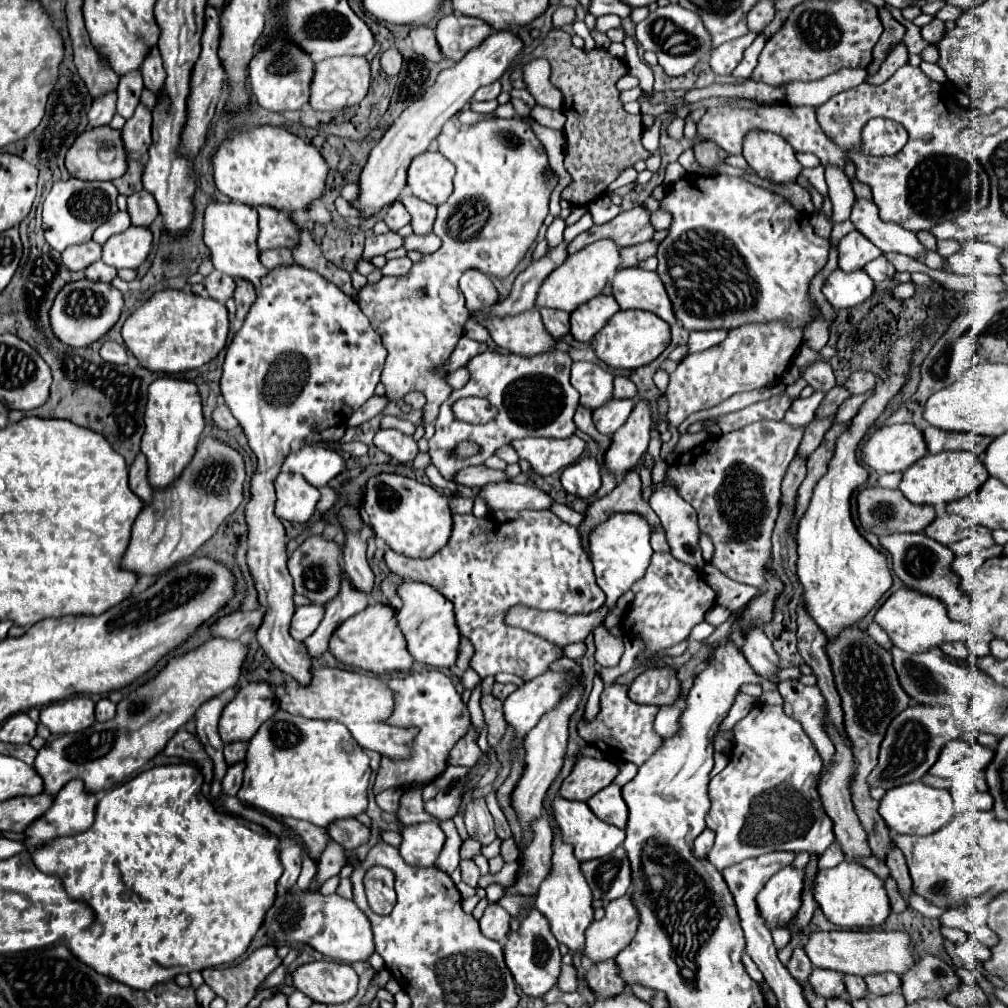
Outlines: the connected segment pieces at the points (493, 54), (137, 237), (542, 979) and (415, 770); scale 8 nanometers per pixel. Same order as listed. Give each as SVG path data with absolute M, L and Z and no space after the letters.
M504 28L504 32L492 32L482 44L472 48L460 62L456 62L452 68L442 70L436 82L424 92L424 96L412 102L400 114L400 118L384 132L382 140L372 148L366 166L360 174L358 198L350 200L350 206L358 210L358 216L362 220L376 216L378 212L382 212L382 208L390 206L402 194L402 190L406 188L406 170L412 158L426 152L430 142L440 134L442 126L470 102L478 88L496 82L510 68L510 64L522 52L522 48L522 40L516 34L512 34L510 28Z
M130 226L128 230L108 238L102 260L114 268L138 268L152 250L152 232L144 226Z
M532 910L528 918L522 920L520 928L516 932L508 934L508 940L504 944L504 962L520 990L526 996L544 996L552 986L556 986L558 974L560 974L560 948L554 940L544 916L540 912Z
M422 670L408 674L406 678L390 678L388 688L394 692L394 712L388 718L388 724L418 728L418 734L414 738L416 754L410 754L406 760L392 760L388 756L382 756L374 782L374 794L380 794L388 788L404 788L412 784L426 786L434 782L448 766L448 752L470 730L468 708L444 672Z

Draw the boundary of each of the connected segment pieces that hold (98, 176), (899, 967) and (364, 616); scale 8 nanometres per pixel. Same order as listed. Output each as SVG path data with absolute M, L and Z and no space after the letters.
M96 126L82 132L66 152L66 168L70 176L80 180L116 180L128 170L128 154L122 132L110 126Z
M816 930L810 934L804 952L816 968L828 968L856 976L880 972L896 972L902 976L916 962L916 950L912 948L912 944L908 944L908 936L904 936L904 932L886 930Z
M370 604L352 620L346 620L334 634L332 634L332 644L330 652L344 664L358 666L362 670L368 670L378 676L388 676L394 672L408 672L414 664L414 658L410 656L406 648L404 634L398 626L396 610L386 606L386 604Z

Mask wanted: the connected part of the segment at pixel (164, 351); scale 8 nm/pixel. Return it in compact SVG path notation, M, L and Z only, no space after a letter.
M164 290L154 294L138 310L134 310L122 326L126 348L138 364L150 372L176 374L198 368L216 358L228 336L226 306L184 290Z

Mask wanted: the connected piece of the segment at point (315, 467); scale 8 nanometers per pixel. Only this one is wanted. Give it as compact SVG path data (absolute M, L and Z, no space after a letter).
M302 446L288 454L282 472L302 474L312 486L328 486L344 470L344 458L324 446Z

